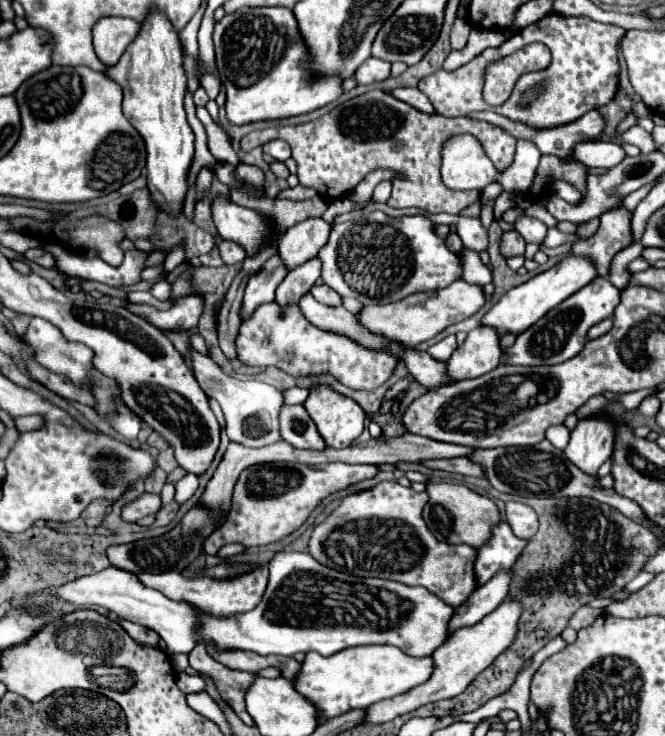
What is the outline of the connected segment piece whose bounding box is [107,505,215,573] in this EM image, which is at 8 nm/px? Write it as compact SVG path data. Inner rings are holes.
M195 505L183 519L181 523L171 529L169 533L161 535L161 537L153 537L153 539L141 539L141 541L133 541L133 543L125 543L125 545L111 545L107 549L107 557L109 563L117 569L125 569L131 573L163 573L163 571L177 571L183 573L187 569L187 565L191 565L195 561L195 557L199 555L203 541L215 531L213 527L213 511L207 511L199 505Z

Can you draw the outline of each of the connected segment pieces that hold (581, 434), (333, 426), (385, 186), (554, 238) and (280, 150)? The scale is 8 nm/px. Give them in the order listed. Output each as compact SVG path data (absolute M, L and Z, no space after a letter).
M595 417L579 419L571 431L571 441L565 447L565 455L581 471L595 475L597 469L613 453L613 421L597 421Z
M329 385L309 387L305 409L329 447L349 447L365 427L365 411L357 401L333 391Z
M381 181L375 191L373 191L373 201L379 201L379 203L385 203L391 195L391 181Z
M553 227L553 229L549 229L543 245L547 245L547 247L559 247L559 245L565 245L565 243L571 243L573 245L577 241L579 241L579 235L577 233L563 233L557 227Z
M281 139L265 143L265 145L263 145L263 151L265 151L267 155L275 157L277 161L287 161L287 159L291 157L291 149L289 149L289 145L287 145L285 141L281 141Z

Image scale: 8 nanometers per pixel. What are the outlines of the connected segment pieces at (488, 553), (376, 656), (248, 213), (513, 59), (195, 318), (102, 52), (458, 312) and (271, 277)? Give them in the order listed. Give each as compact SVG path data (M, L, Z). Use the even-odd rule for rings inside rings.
M505 521L493 525L493 537L489 537L489 545L481 545L481 549L477 549L475 559L477 585L483 585L491 577L495 577L495 573L501 569L511 569L511 565L523 551L525 543L527 543L525 539L513 535L511 527Z
M367 645L349 647L331 657L319 653L307 653L293 687L305 695L319 713L319 719L333 719L351 709L367 709L369 705L397 697L407 689L421 685L433 671L431 657L409 657L401 649L391 645Z
M225 195L213 197L211 213L221 237L241 243L247 255L253 255L271 237L271 227L265 217L253 209L235 205Z
M529 43L519 51L491 61L483 73L483 99L489 105L501 105L509 99L519 75L527 71L545 69L551 61L549 47L541 43Z
M185 295L181 297L175 307L171 307L169 311L157 311L155 307L149 305L129 305L129 311L145 317L147 321L151 321L157 327L165 327L165 329L193 329L199 323L199 317L203 313L203 305L205 299L201 295Z
M105 17L93 25L93 47L105 65L115 65L133 43L141 25L125 17Z
M457 279L445 289L429 291L429 293L413 293L413 297L405 297L405 301L397 301L393 305L369 305L361 311L359 321L367 329L371 329L379 335L385 335L387 339L393 339L393 341L401 343L403 347L411 349L427 339L433 339L445 327L469 319L483 305L485 305L483 287L471 285L465 279Z
M273 255L259 273L249 277L243 305L241 305L241 319L255 313L255 309L263 303L271 303L275 299L275 289L287 275L287 269L279 261L279 255Z

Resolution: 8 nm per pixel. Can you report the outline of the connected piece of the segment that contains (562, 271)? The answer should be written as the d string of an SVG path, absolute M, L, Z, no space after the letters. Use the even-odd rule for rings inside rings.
M569 255L563 261L559 261L555 267L551 267L545 273L535 275L533 279L513 287L511 291L507 291L497 305L493 305L485 317L481 319L481 325L497 329L499 339L507 333L519 335L525 329L529 329L533 323L537 323L545 313L549 313L553 307L557 307L561 301L565 301L569 295L573 295L575 291L579 291L581 287L585 287L589 281L593 281L597 277L597 271L593 267L593 263L587 257L575 257Z

